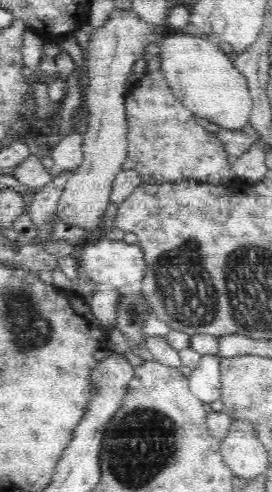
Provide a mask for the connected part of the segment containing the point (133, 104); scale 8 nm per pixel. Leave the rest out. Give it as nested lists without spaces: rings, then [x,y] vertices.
[[[146,54],[145,60],[147,69],[144,77],[132,80],[124,100],[128,157],[122,165],[122,171],[136,171],[142,178],[144,185],[194,180],[226,186],[236,180],[232,159],[216,134],[212,134],[206,128],[199,126],[196,116],[173,95],[164,72],[161,70],[161,58]]]

